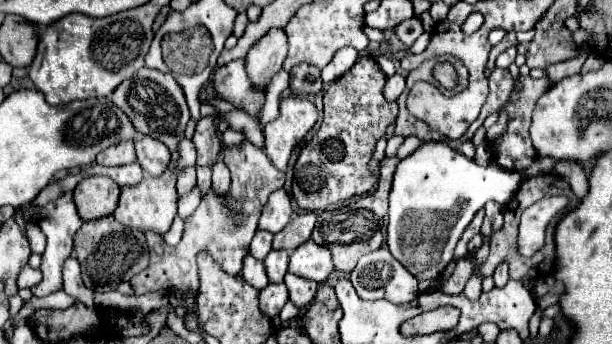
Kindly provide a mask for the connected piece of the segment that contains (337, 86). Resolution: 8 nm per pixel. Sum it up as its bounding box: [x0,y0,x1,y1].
[292,55,398,211]

